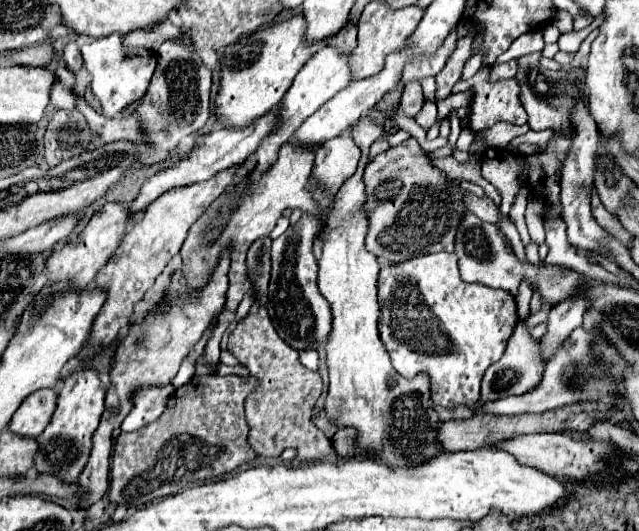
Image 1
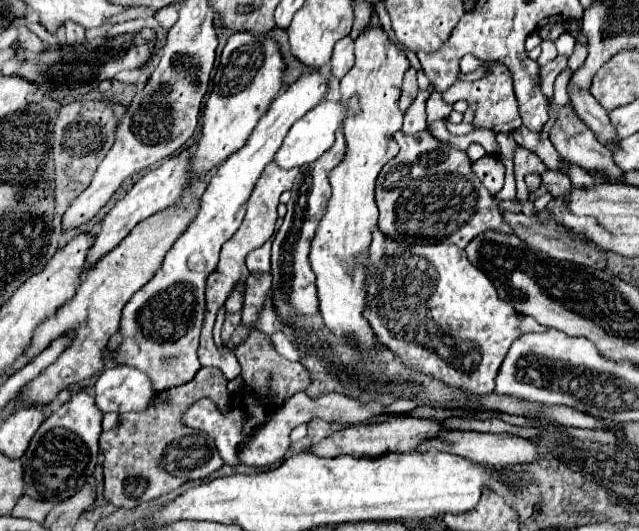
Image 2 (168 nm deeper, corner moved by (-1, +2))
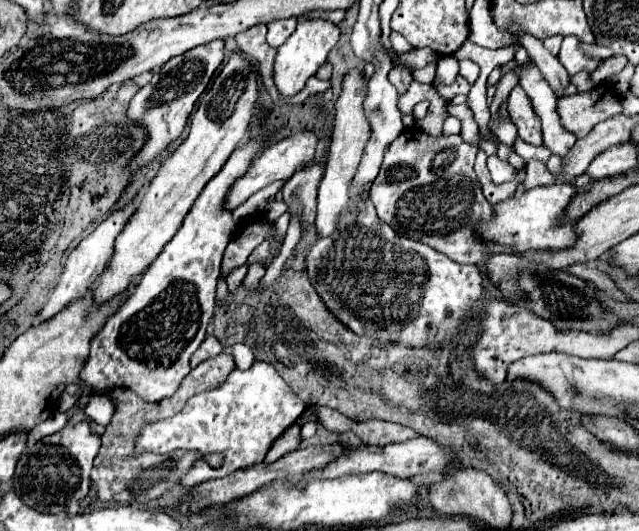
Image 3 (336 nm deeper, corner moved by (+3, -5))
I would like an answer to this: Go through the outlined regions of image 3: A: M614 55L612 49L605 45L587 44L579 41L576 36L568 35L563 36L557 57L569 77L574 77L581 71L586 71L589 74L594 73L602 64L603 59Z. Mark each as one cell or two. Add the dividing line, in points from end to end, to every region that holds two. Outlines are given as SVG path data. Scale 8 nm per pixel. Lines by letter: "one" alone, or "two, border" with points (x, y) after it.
A: two, border (580, 41), (579, 48), (587, 56), (602, 59)

